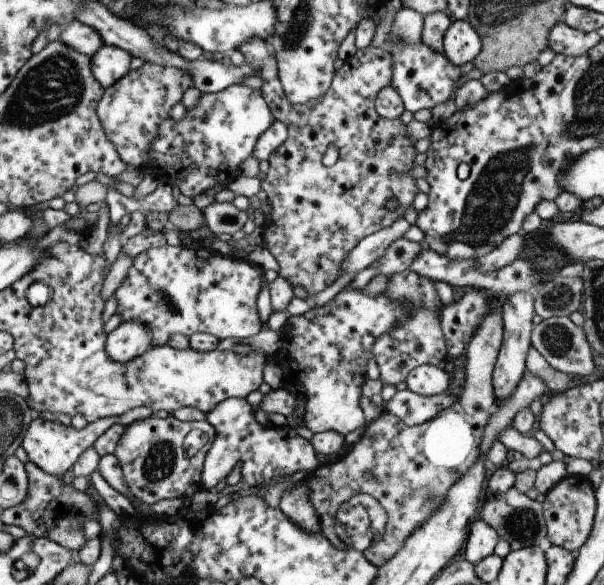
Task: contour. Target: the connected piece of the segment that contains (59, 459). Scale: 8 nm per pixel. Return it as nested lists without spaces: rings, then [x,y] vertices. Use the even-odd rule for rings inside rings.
[[[133,408],[132,410],[123,412],[121,416],[111,416],[111,418],[89,422],[81,430],[76,430],[71,426],[55,424],[55,422],[49,422],[49,420],[42,420],[40,417],[34,416],[27,427],[25,435],[22,437],[20,446],[23,447],[23,450],[27,453],[27,458],[36,468],[39,468],[42,472],[60,477],[79,460],[81,452],[85,448],[92,446],[93,442],[113,426],[113,424],[125,427],[131,424],[131,422],[145,420],[145,418],[150,418],[154,415],[155,413],[149,410],[149,408]]]

